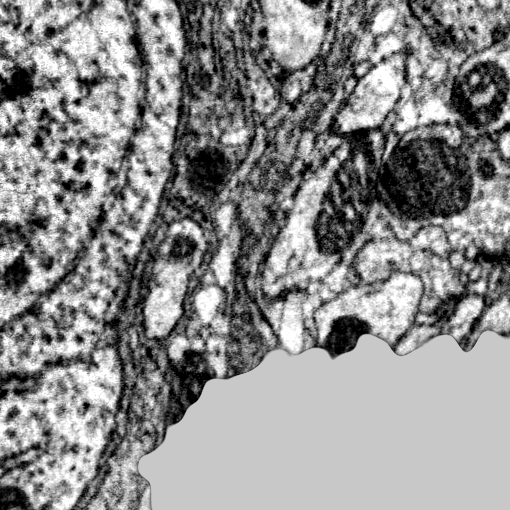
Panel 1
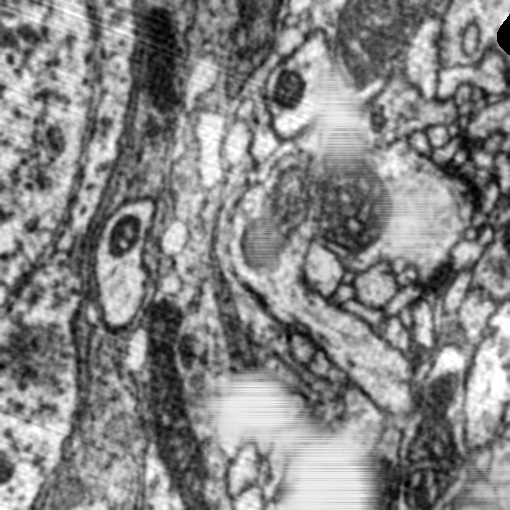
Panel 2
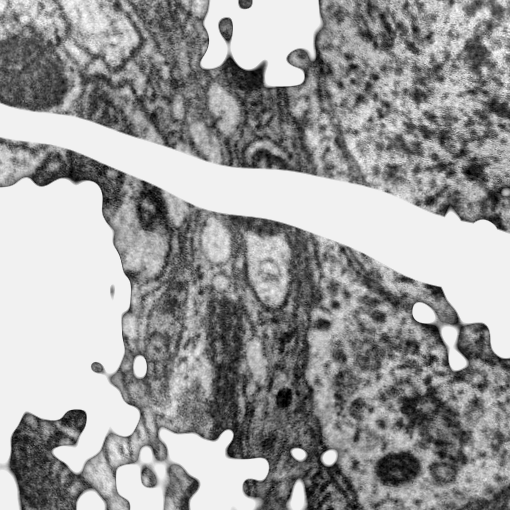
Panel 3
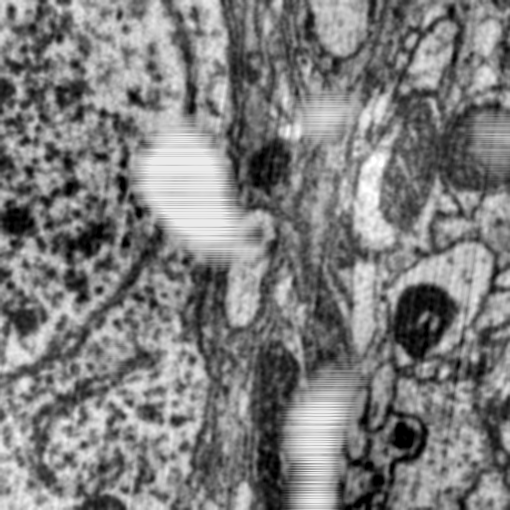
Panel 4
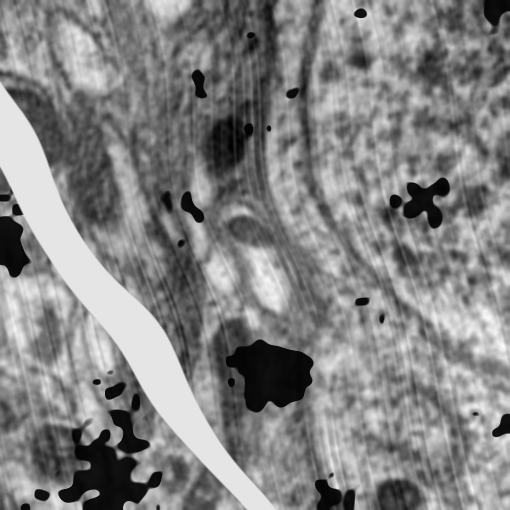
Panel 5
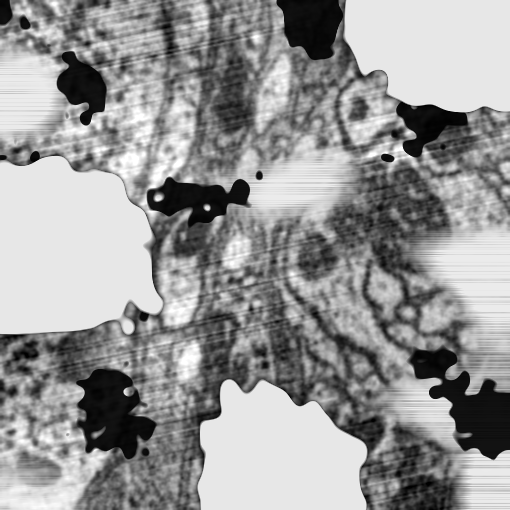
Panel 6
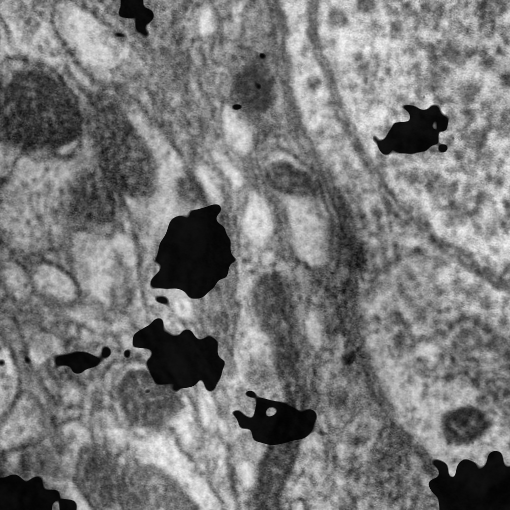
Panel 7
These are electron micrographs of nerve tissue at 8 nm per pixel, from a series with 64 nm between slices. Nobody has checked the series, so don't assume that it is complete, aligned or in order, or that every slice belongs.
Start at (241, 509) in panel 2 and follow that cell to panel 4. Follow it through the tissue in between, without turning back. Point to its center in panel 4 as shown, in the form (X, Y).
(360, 480)

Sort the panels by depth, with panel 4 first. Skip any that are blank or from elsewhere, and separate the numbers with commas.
4, 1, 5, 7, 3, 6, 2

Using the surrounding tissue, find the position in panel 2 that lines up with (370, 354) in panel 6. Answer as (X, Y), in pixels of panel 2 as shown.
(320, 331)

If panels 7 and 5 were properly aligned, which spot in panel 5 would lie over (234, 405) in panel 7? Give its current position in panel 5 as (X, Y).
(151, 466)

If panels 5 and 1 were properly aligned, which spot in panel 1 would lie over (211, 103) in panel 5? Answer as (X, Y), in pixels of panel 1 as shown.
(231, 134)

